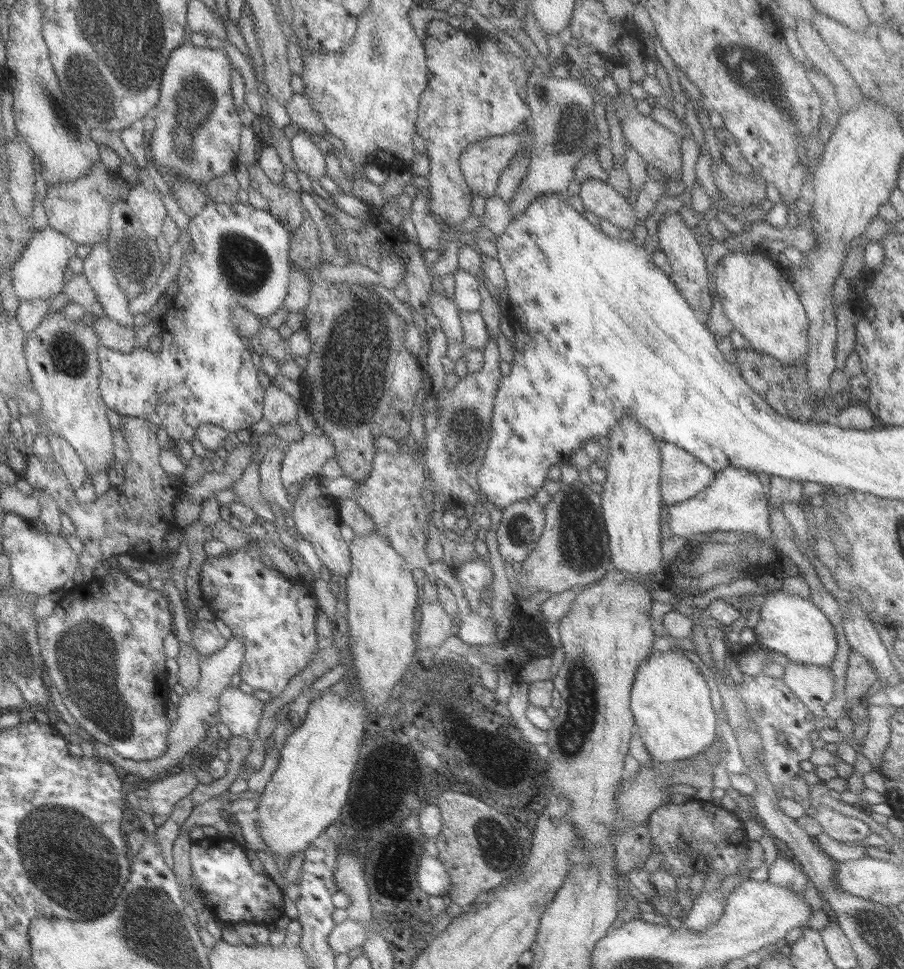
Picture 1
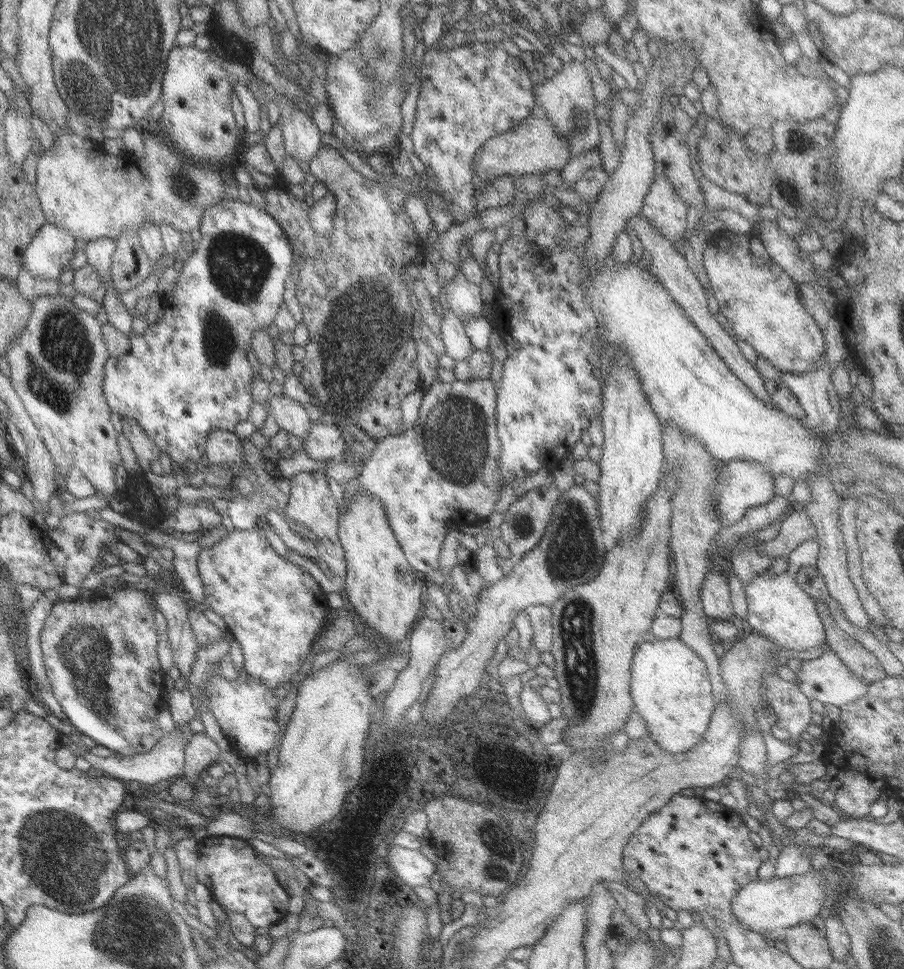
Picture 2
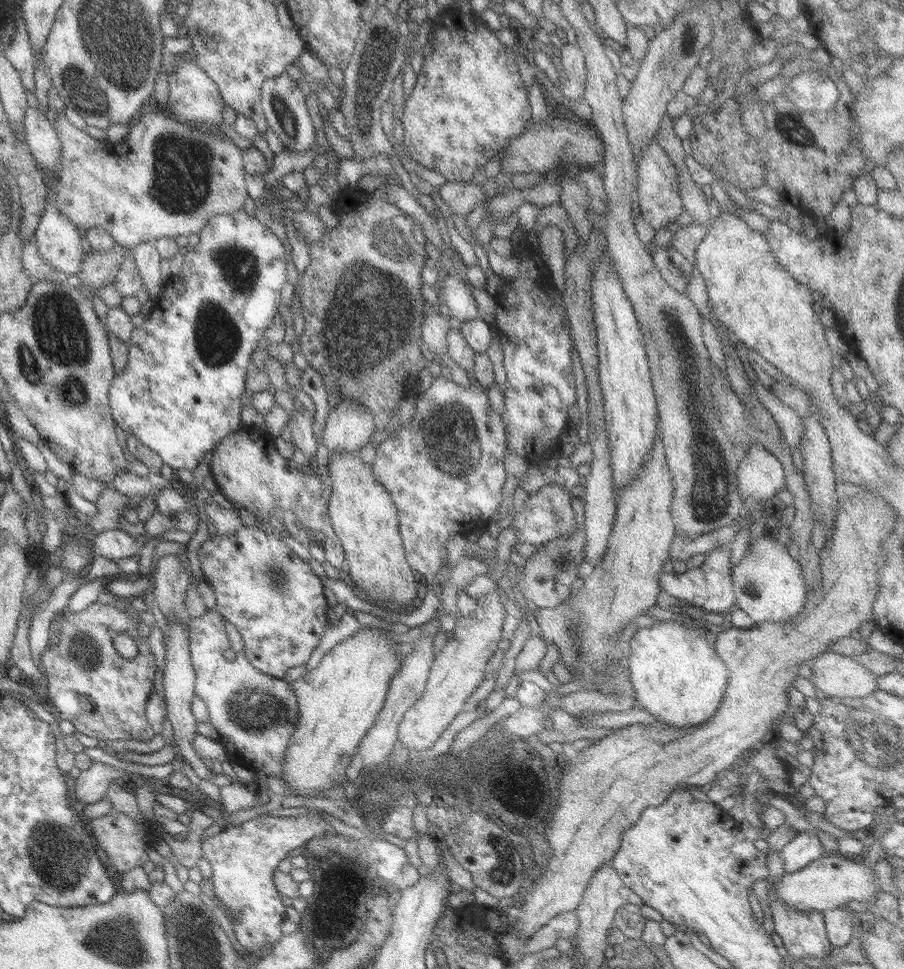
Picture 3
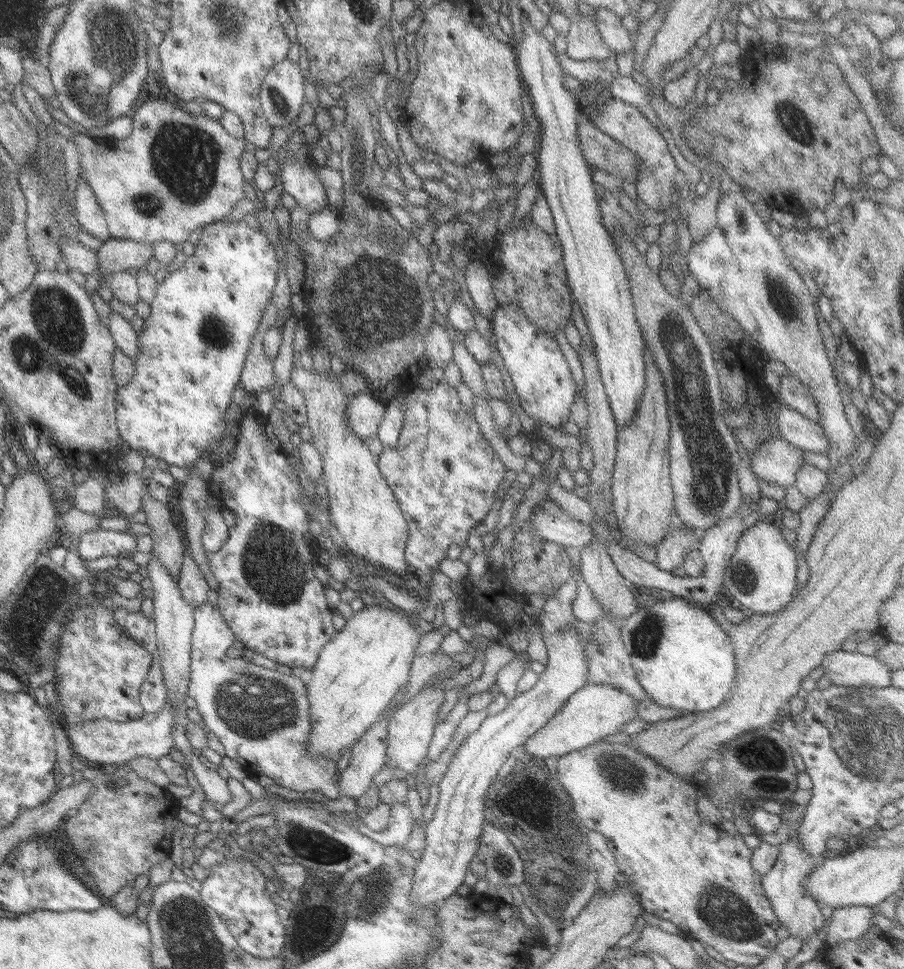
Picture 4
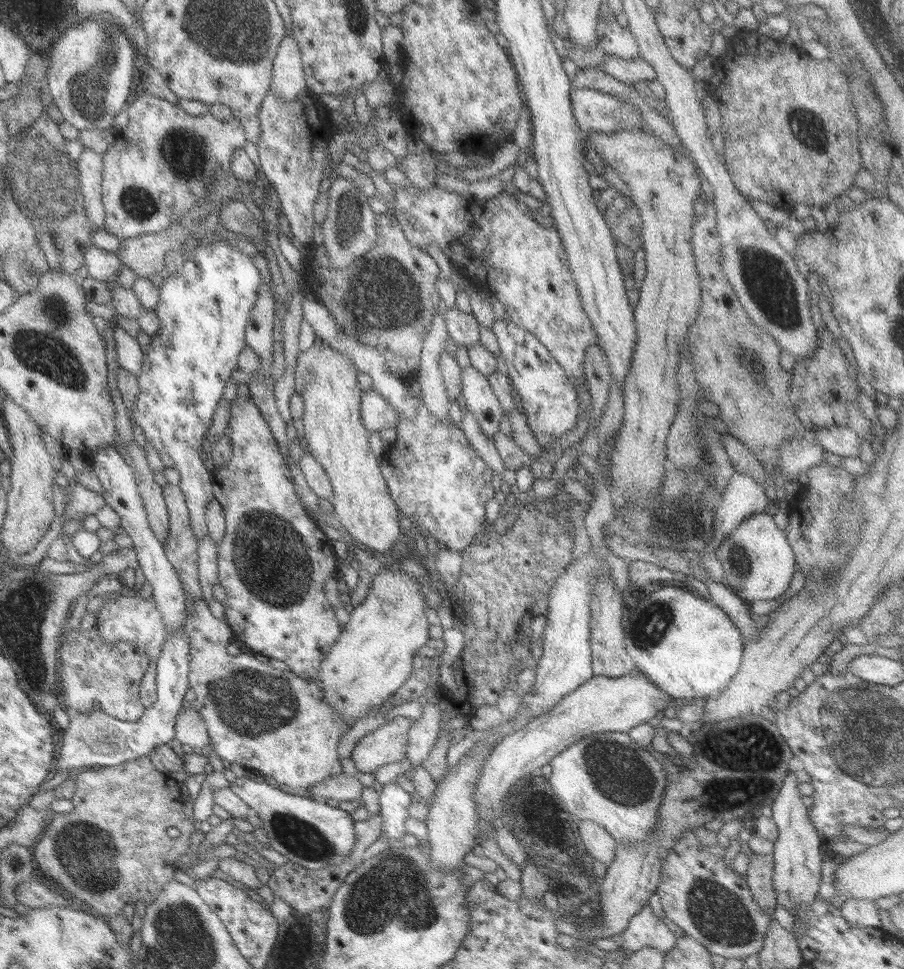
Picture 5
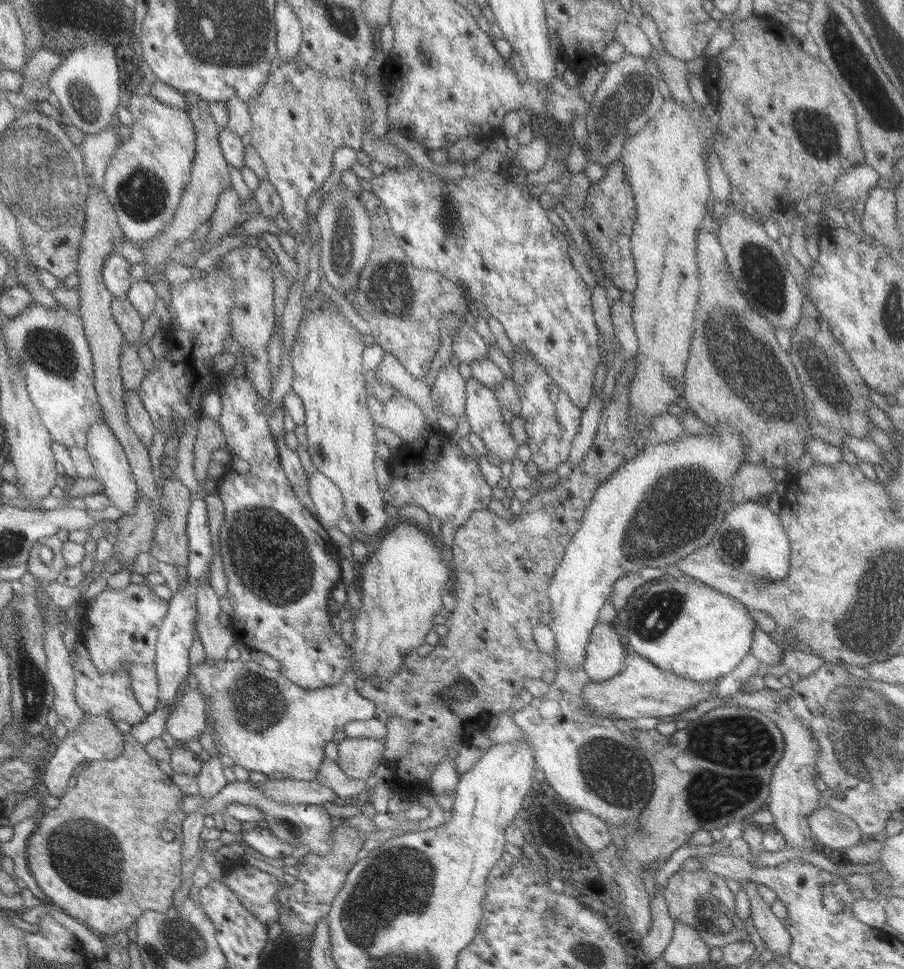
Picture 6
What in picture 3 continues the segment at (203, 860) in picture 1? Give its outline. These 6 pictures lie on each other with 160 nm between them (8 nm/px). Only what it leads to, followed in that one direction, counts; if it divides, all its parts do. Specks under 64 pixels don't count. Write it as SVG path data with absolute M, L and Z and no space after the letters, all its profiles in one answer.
M318 813L316 815L291 816L267 816L259 815L254 819L241 823L238 827L225 827L217 834L205 836L200 845L201 858L209 862L211 866L211 882L213 889L205 898L211 901L215 898L223 915L233 925L233 934L241 947L250 953L260 950L264 946L272 947L282 934L280 924L285 919L285 906L281 903L277 890L274 888L272 878L277 864L286 857L289 849L303 846L310 838L317 838L325 831L330 830L328 822Z

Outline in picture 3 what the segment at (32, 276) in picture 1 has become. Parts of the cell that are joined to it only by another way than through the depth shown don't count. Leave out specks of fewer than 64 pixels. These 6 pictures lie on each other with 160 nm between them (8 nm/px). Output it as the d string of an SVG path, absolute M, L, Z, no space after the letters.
M46 193L44 211L34 233L34 243L40 259L57 272L74 275L79 272L82 258L81 236L68 218L57 211Z

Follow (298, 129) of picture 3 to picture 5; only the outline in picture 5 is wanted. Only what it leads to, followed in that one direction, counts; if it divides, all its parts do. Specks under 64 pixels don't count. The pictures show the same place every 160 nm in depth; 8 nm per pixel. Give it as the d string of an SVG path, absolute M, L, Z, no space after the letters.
M284 35L277 47L268 90L284 102L296 100L306 90L299 49L292 35Z

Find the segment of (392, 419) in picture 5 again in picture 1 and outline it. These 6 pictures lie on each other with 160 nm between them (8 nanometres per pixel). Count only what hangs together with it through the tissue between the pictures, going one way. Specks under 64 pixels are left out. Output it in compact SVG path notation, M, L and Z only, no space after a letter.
M318 428L303 434L301 440L287 444L287 452L280 462L281 485L285 488L319 476L329 458L333 458L331 441Z

